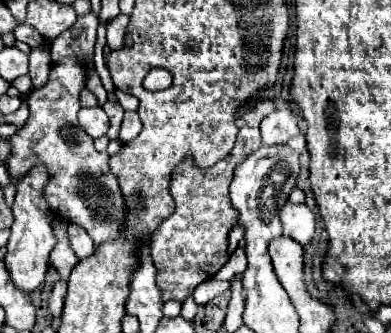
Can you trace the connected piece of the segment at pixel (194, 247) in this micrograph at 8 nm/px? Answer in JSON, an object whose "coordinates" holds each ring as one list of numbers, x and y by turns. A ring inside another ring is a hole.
{"coordinates":[[272,99,256,101,256,105,238,117,238,139,232,151,208,169,198,169,190,159,180,163,172,175,170,193,174,197,174,213,162,221,162,225,152,235,152,261,158,269,156,283,162,289,164,301,176,299,184,301,196,285,216,275,216,271,226,263,228,233,236,225,236,211,230,207,228,187,232,181,232,171,256,149,260,143,260,121,276,109]]}

